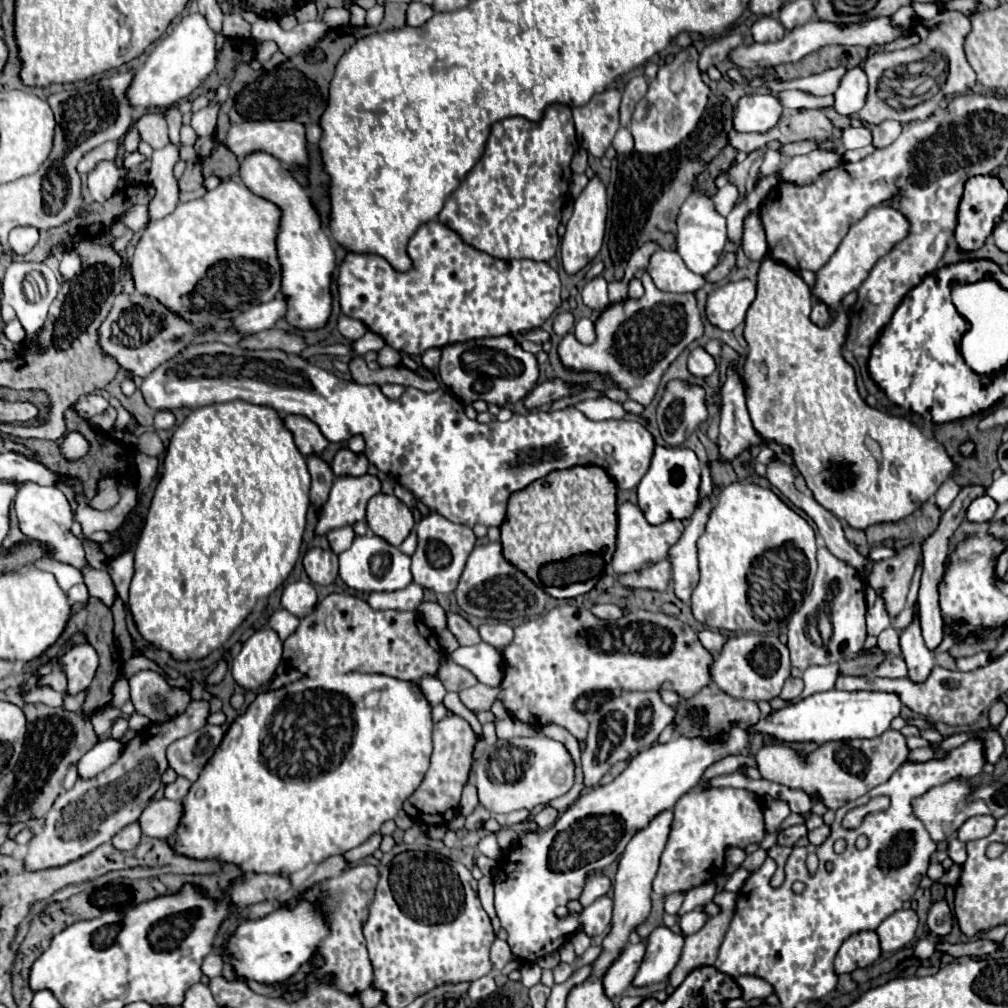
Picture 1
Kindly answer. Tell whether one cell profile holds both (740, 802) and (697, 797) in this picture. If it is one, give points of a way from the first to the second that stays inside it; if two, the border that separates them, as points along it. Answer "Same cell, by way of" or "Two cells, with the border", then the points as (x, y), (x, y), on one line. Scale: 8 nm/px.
Same cell, by way of (716, 797)

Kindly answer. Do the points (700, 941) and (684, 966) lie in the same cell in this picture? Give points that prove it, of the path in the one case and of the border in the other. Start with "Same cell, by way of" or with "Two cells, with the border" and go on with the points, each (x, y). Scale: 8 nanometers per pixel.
Same cell, by way of (688, 951)

